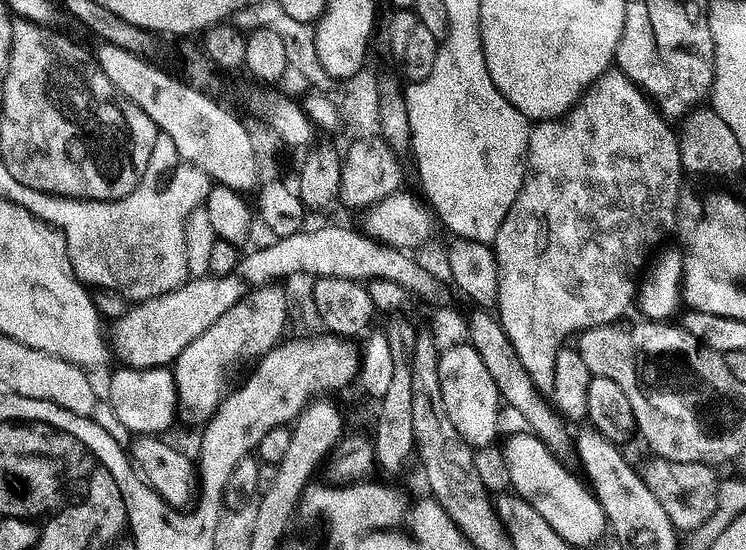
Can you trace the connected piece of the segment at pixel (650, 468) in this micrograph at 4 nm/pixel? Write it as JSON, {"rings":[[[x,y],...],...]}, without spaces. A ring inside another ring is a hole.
{"rings":[[[657,458],[650,460],[640,473],[664,508],[674,529],[684,534],[692,530],[700,531],[717,512],[720,485],[720,478],[715,474],[717,471],[711,465],[702,463],[672,463]]]}

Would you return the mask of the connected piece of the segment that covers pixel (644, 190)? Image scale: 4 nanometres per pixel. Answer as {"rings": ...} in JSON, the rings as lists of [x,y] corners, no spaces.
{"rings":[[[609,70],[593,82],[584,97],[576,103],[567,116],[559,120],[546,120],[537,123],[531,129],[528,138],[528,158],[526,161],[526,179],[524,189],[514,202],[510,214],[502,222],[494,241],[496,261],[500,267],[500,299],[498,313],[502,331],[508,335],[516,351],[516,357],[530,374],[533,388],[545,394],[551,393],[556,377],[556,361],[552,359],[565,347],[567,336],[575,337],[589,329],[601,328],[604,325],[615,325],[623,321],[628,311],[633,311],[634,301],[638,296],[638,281],[649,267],[654,253],[661,247],[660,243],[668,236],[668,231],[678,224],[676,211],[680,208],[680,187],[686,181],[684,163],[680,153],[680,142],[677,133],[672,132],[673,125],[660,115],[655,104],[645,96],[644,91],[633,80],[619,70]]]}

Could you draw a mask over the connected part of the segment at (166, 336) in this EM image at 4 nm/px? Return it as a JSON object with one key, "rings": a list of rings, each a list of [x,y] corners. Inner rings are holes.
{"rings":[[[272,244],[261,247],[241,259],[235,276],[208,277],[187,282],[183,287],[156,299],[141,301],[131,307],[121,319],[113,323],[114,348],[125,367],[144,371],[150,368],[171,367],[186,348],[210,330],[248,295],[250,286],[261,288],[271,285],[276,271],[280,272],[282,261],[272,256]]]}

